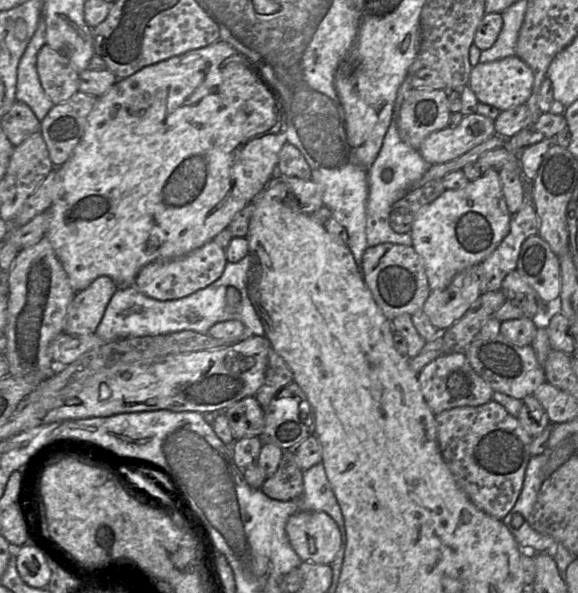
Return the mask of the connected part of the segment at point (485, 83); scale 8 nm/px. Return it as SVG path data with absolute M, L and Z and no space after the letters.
M518 56L478 63L472 67L468 86L479 103L495 107L500 112L525 104L531 95L534 75L531 68Z

